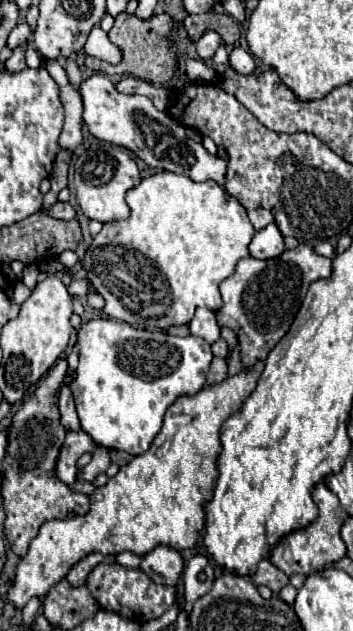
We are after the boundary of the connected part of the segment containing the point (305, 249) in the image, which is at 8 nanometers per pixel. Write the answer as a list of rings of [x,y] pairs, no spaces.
[[[304,243],[296,249],[284,251],[276,259],[260,261],[246,257],[236,265],[236,273],[220,285],[224,305],[216,311],[216,319],[220,327],[228,327],[238,335],[240,361],[244,369],[268,357],[272,347],[286,335],[294,321],[308,285],[320,277],[330,277],[330,273],[332,261],[316,255],[314,249]]]

